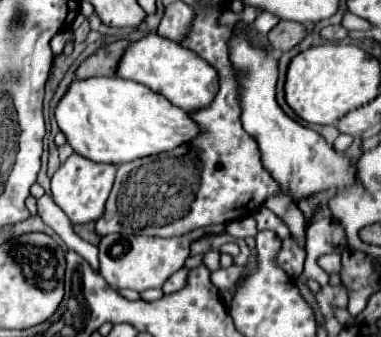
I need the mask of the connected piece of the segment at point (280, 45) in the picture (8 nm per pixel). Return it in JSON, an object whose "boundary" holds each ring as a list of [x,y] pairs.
{"boundary":[[[280,21],[270,33],[268,33],[268,43],[276,51],[290,51],[298,43],[304,41],[308,35],[306,27],[296,21]]]}

